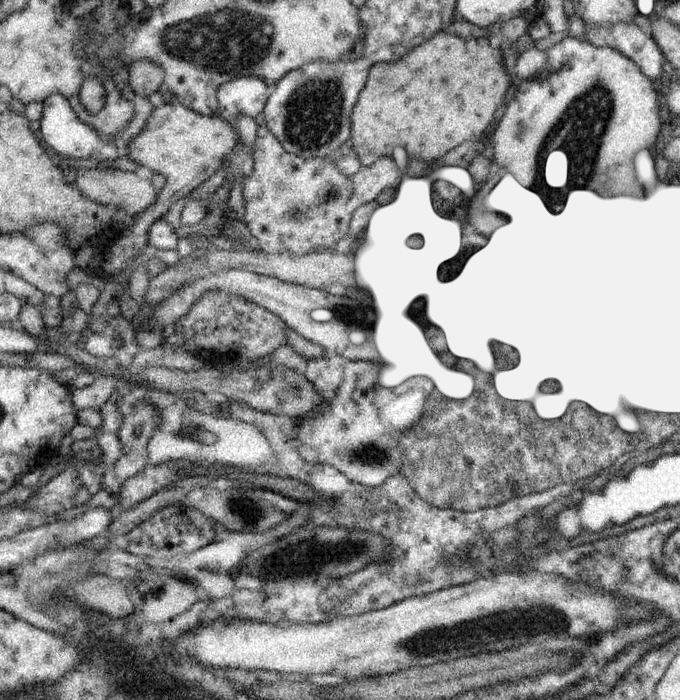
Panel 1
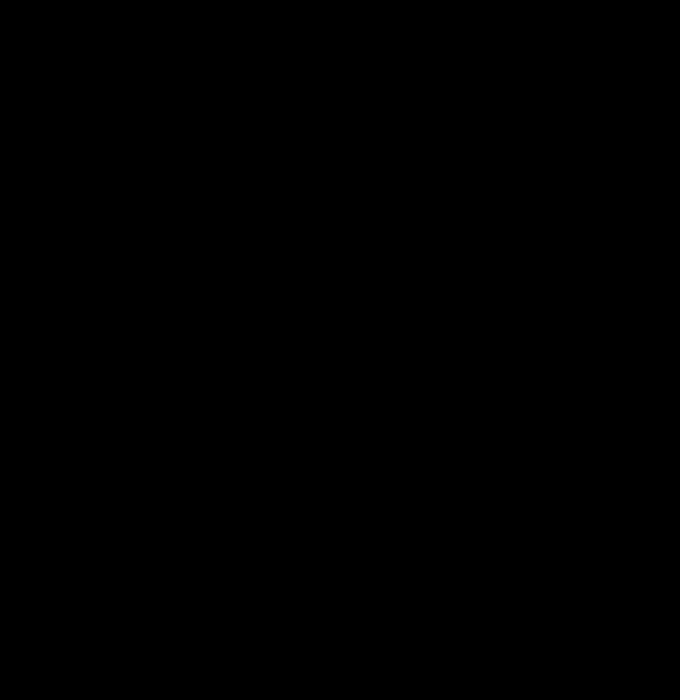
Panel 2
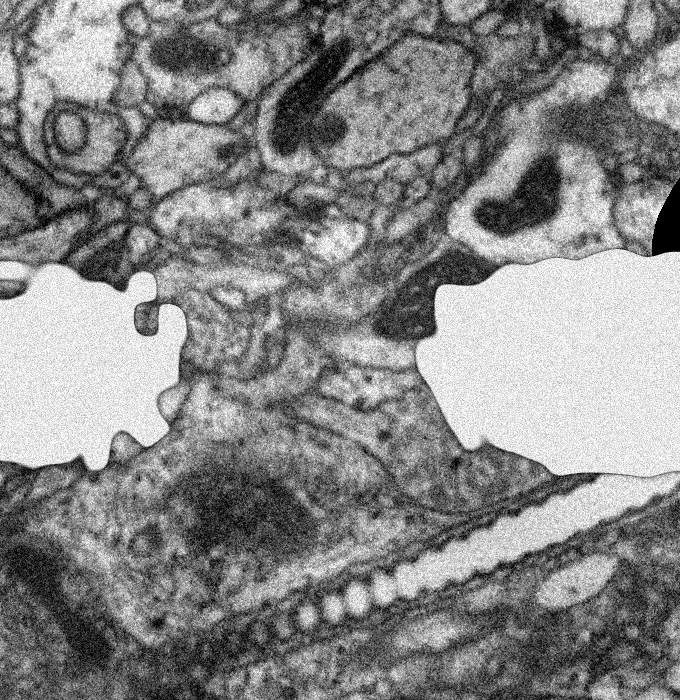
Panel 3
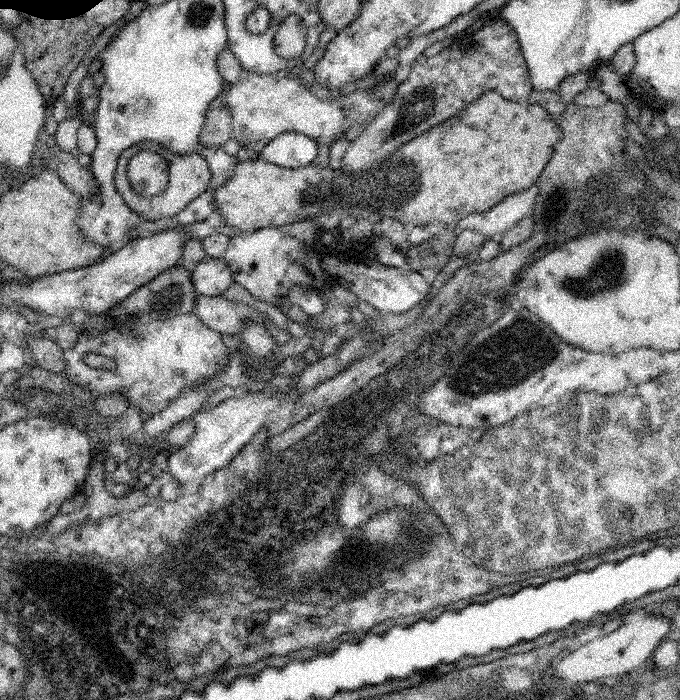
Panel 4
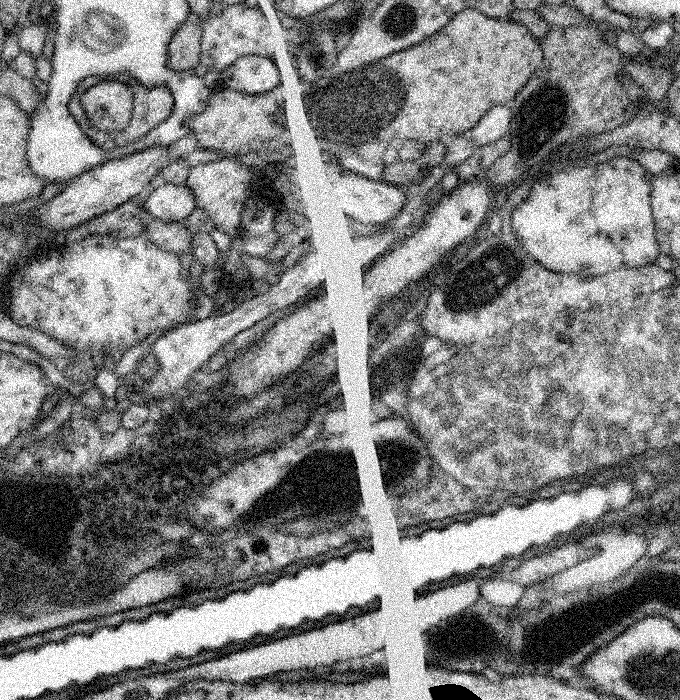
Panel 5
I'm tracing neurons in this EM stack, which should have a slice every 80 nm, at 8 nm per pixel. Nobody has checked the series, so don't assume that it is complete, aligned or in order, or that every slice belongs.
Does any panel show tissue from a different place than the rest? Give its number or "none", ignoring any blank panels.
none

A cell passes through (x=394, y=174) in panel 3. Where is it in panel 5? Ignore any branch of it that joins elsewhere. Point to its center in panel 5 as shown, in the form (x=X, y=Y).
(x=497, y=123)

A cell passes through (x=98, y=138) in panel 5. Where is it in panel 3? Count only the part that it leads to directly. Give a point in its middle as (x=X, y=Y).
(x=105, y=137)

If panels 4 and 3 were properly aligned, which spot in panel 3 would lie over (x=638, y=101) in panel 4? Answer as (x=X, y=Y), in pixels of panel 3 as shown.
(x=554, y=30)

